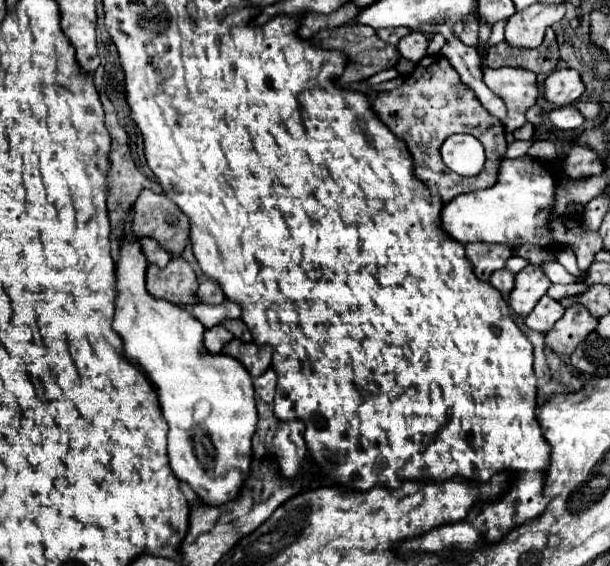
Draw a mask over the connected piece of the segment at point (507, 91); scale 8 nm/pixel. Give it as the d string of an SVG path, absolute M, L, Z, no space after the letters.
M498 22L498 26L494 24L490 40L484 46L480 46L480 56L482 56L484 82L494 94L498 94L506 102L506 106L508 106L506 130L514 132L516 128L526 124L526 112L536 104L538 80L532 72L522 70L522 68L486 66L486 50L504 40L504 26L506 26L506 22Z

